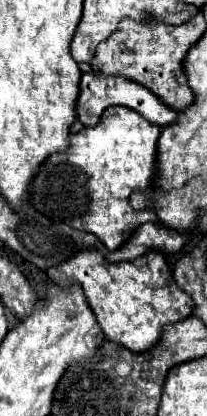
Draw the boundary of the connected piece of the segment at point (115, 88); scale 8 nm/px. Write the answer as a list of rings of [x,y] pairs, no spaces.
[[[85,73],[81,77],[81,93],[77,99],[77,117],[85,127],[97,125],[101,113],[111,105],[123,105],[137,113],[141,113],[147,121],[153,121],[159,127],[167,127],[179,119],[179,111],[165,105],[157,95],[153,95],[147,87],[139,85],[133,79],[119,77],[119,75],[101,75],[101,73]]]

